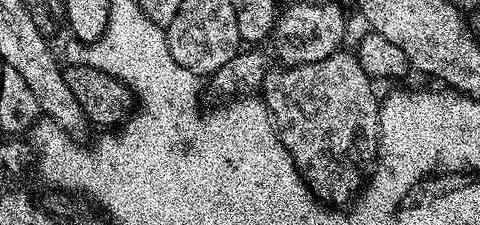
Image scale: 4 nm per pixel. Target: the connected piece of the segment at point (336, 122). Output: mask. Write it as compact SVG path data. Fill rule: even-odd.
M340 48L335 54L330 54L325 60L317 60L313 64L305 64L302 62L300 66L283 66L274 70L268 69L267 74L263 77L261 87L261 97L263 103L269 108L271 119L275 121L275 131L279 133L279 139L285 144L285 148L293 156L295 167L299 170L299 175L307 181L307 186L315 192L316 198L324 204L330 204L335 208L343 208L348 205L362 191L365 183L368 181L369 175L374 171L376 162L379 161L379 133L381 132L381 116L379 108L381 105L380 95L375 95L373 80L365 72L365 68L361 68L358 58L354 53L348 52L346 49Z

